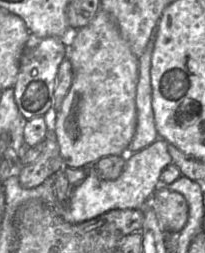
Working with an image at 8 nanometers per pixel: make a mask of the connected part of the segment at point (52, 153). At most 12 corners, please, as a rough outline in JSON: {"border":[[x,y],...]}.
{"border":[[47,130],[40,156],[18,171],[20,185],[37,187],[67,166]]}

